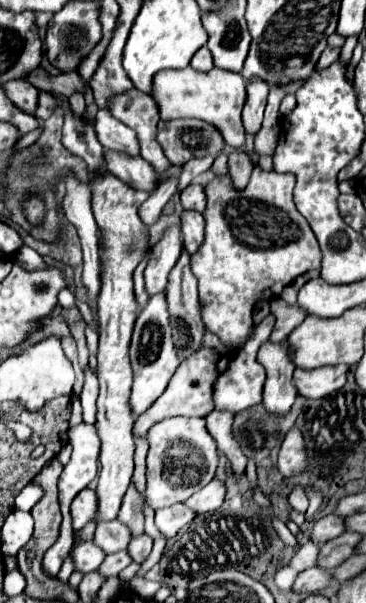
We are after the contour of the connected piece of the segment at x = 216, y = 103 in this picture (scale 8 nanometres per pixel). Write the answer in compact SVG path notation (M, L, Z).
M189 66L183 70L163 70L155 76L155 100L159 102L159 112L163 120L177 120L177 118L199 118L205 122L211 122L221 134L227 146L241 148L245 142L245 130L241 124L241 110L245 104L245 80L239 72L223 70L223 68L211 68L209 72L197 72Z

